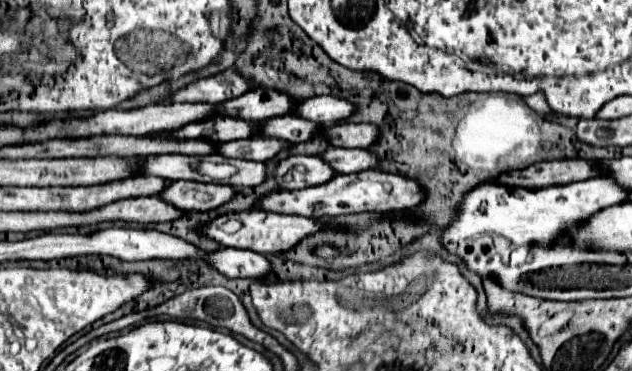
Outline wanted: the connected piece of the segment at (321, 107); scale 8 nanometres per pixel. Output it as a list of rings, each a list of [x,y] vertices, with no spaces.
[[[331,95],[311,97],[311,99],[303,99],[301,105],[295,109],[295,113],[319,125],[329,125],[351,117],[355,113],[355,105],[351,105],[347,99],[339,99]]]

